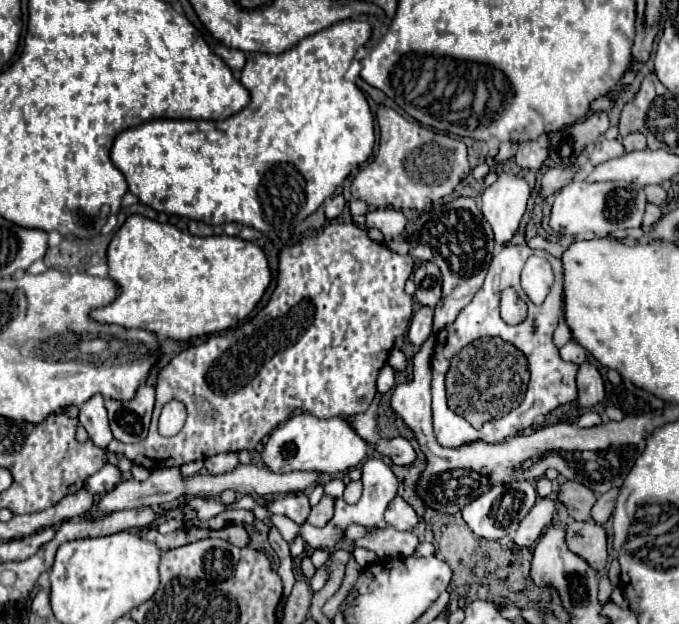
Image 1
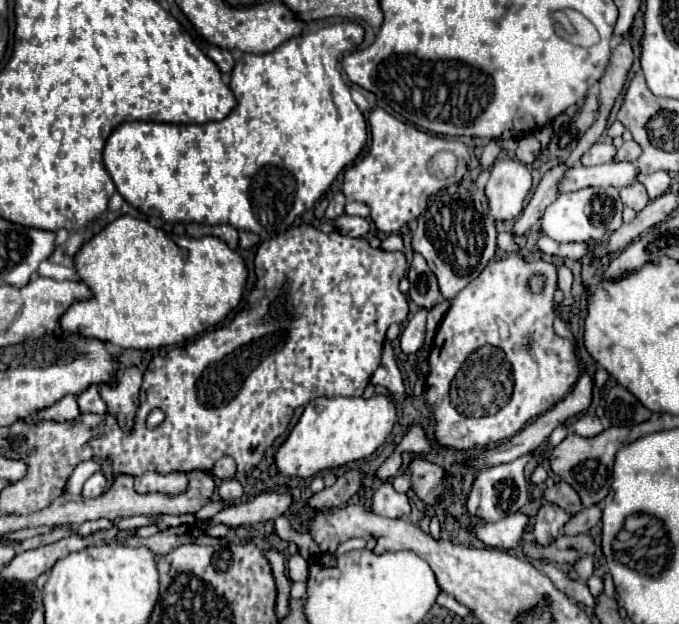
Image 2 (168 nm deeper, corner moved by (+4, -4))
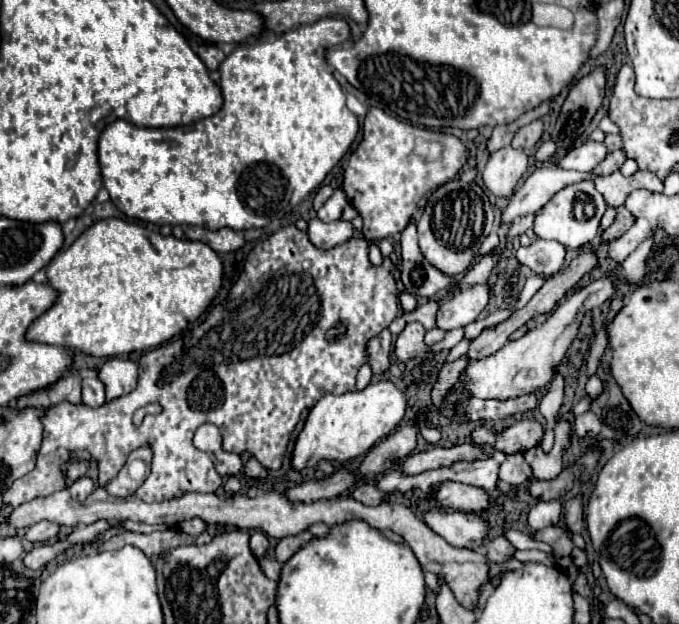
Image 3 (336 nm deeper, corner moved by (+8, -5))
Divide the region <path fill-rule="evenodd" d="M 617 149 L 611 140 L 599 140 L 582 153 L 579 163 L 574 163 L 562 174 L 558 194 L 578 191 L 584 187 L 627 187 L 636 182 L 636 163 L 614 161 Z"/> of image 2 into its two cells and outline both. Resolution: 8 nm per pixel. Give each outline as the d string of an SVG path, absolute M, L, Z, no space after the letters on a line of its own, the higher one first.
M602 139L591 145L588 151L582 153L579 163L583 166L608 164L614 160L616 154L617 149L612 145L611 140Z
M610 161L608 164L583 166L574 163L562 174L558 194L578 191L584 187L627 187L636 182L636 163Z

